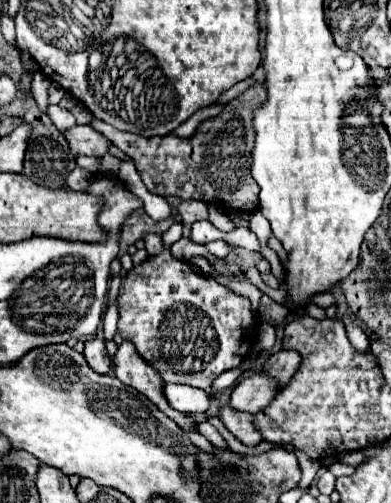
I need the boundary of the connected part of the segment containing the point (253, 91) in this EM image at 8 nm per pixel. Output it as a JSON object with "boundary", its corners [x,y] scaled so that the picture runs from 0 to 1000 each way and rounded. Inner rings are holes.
{"boundary":[[[655,161],[619,189],[578,205],[558,233],[517,241],[486,276],[460,276],[450,268],[373,276],[363,268],[302,260],[240,229],[230,252],[266,264],[307,300],[338,312],[384,384],[512,396],[547,404],[573,419],[650,419],[660,412],[660,364],[650,364],[639,348],[639,300],[650,284],[645,217],[665,209],[665,197],[675,197],[675,169]]]}

